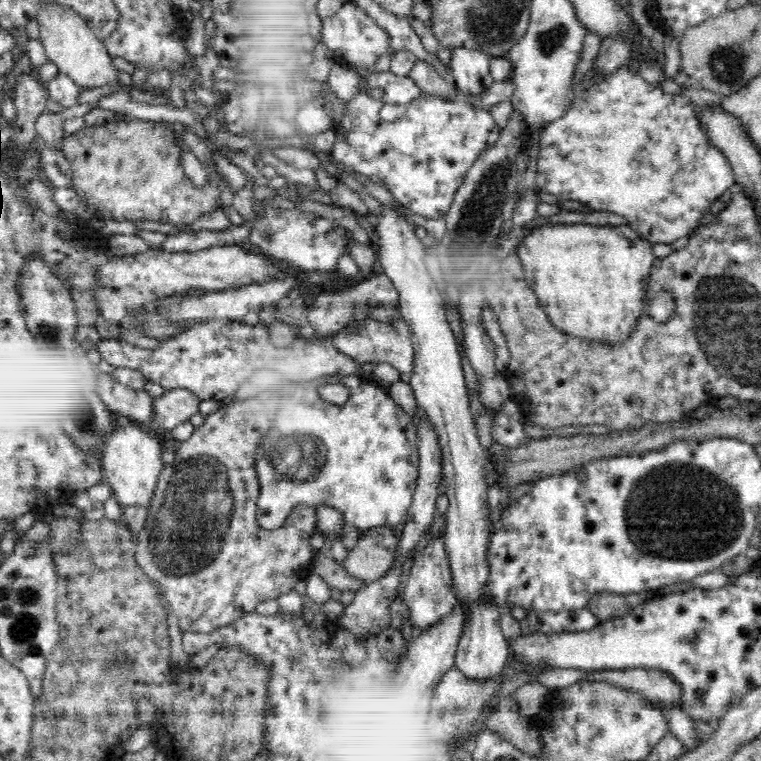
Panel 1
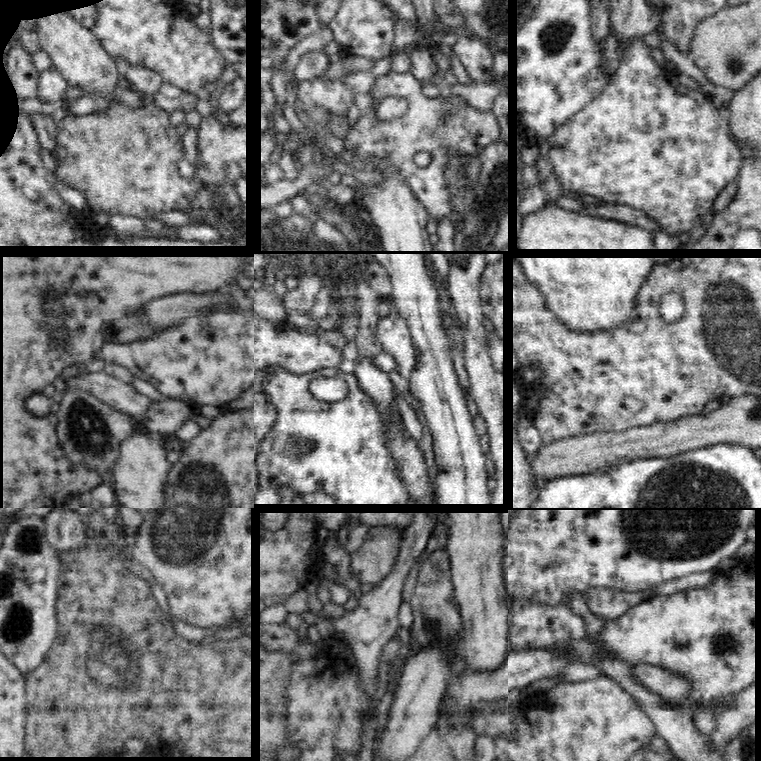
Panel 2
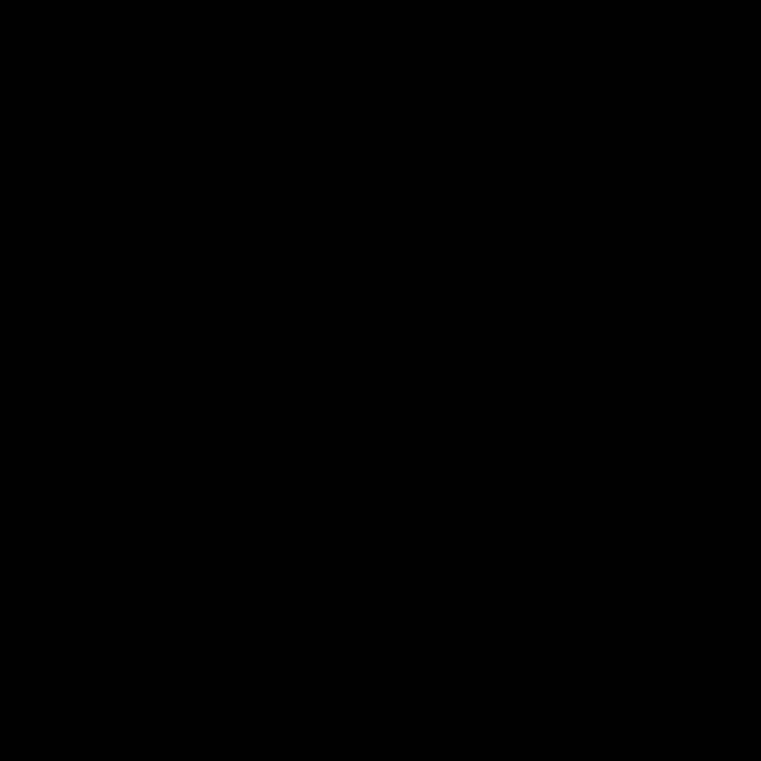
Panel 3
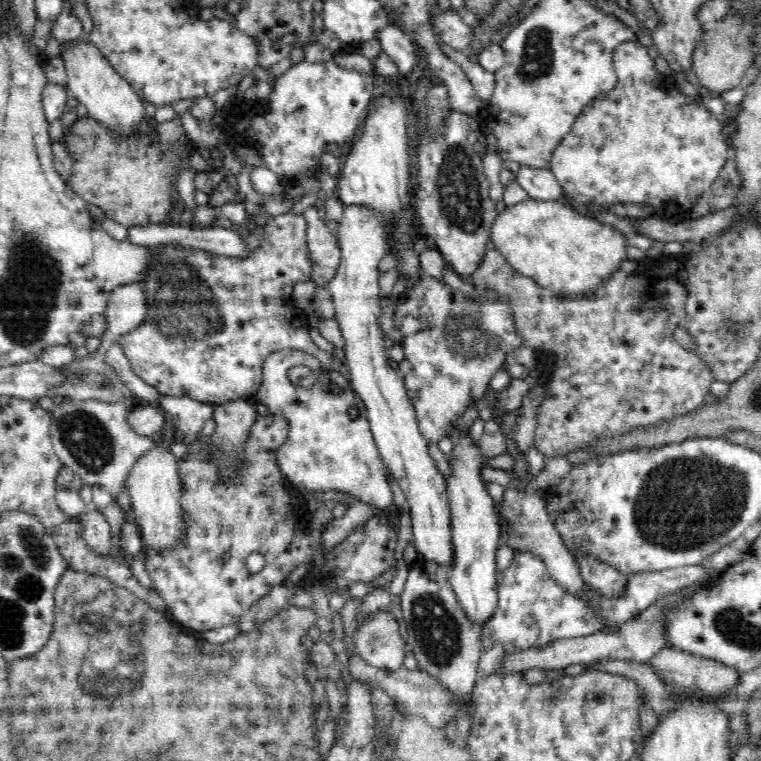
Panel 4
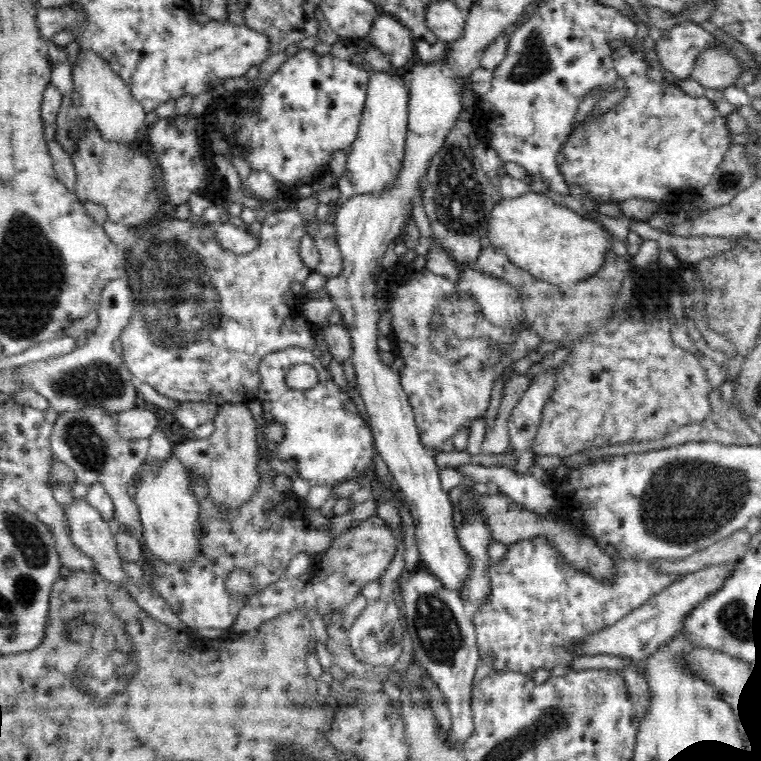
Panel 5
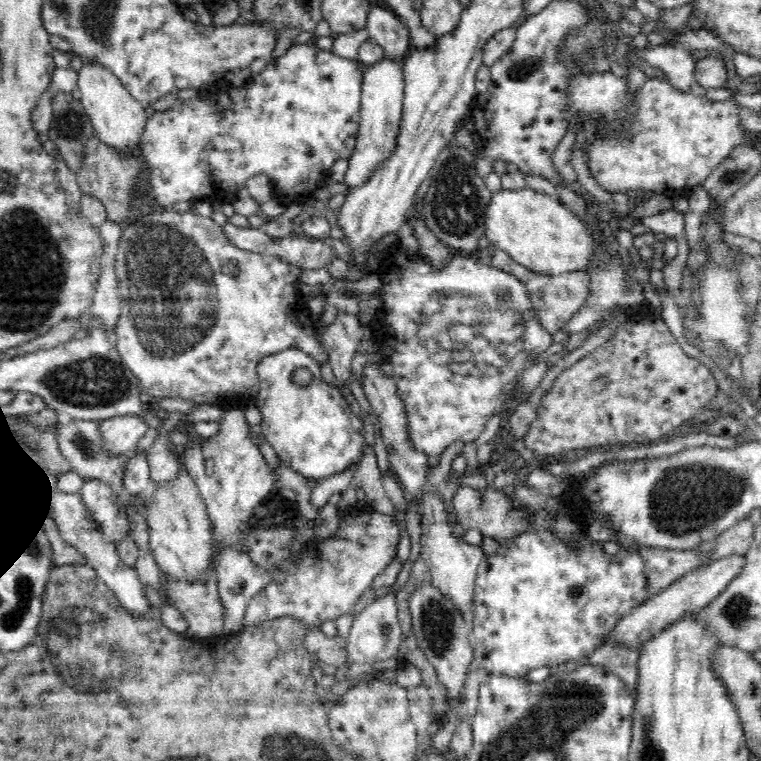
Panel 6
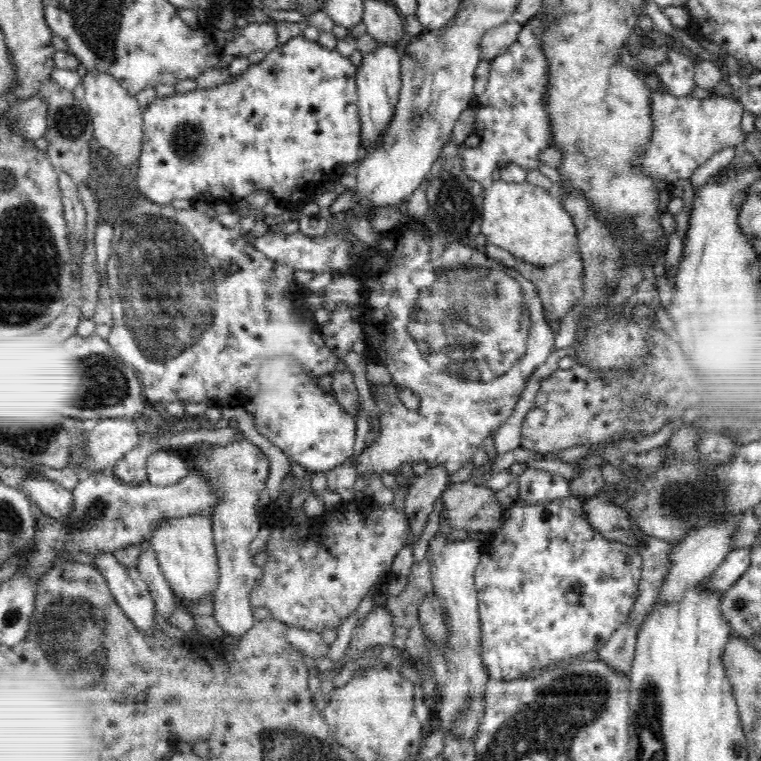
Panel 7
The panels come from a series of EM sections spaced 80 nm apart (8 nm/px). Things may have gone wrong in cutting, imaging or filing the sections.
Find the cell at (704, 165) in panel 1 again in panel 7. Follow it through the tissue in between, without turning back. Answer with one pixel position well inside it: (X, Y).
(687, 131)

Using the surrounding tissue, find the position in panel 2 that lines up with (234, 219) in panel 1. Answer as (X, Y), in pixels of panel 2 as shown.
(226, 211)

